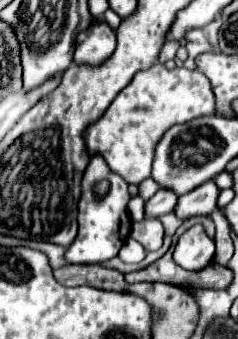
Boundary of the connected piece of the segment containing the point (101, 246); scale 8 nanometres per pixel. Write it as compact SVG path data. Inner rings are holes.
M101 155L91 157L91 163L89 163L85 175L83 175L83 181L81 181L81 199L79 199L79 205L77 205L79 207L79 213L77 213L79 235L69 245L69 249L65 251L65 261L73 263L73 265L95 265L95 263L105 263L105 261L117 257L119 249L123 247L125 239L131 233L131 217L129 217L129 211L127 211L129 199L131 199L131 195L127 191L127 183L123 181L123 177L115 175L107 167L107 163ZM101 179L109 179L111 191L109 191L107 197L97 201L93 197L93 185Z

